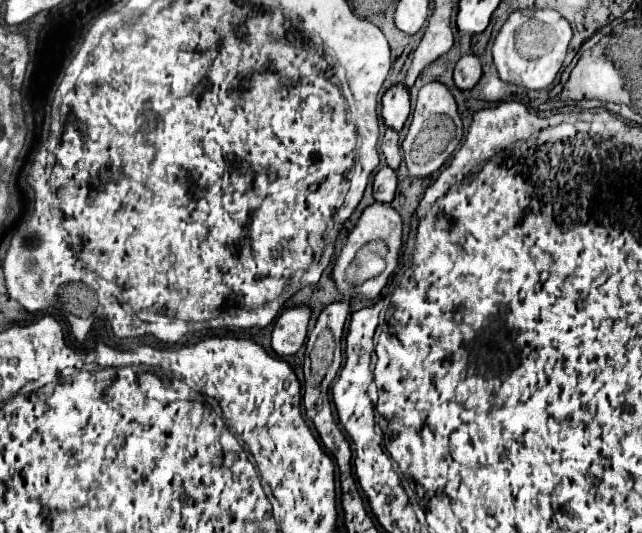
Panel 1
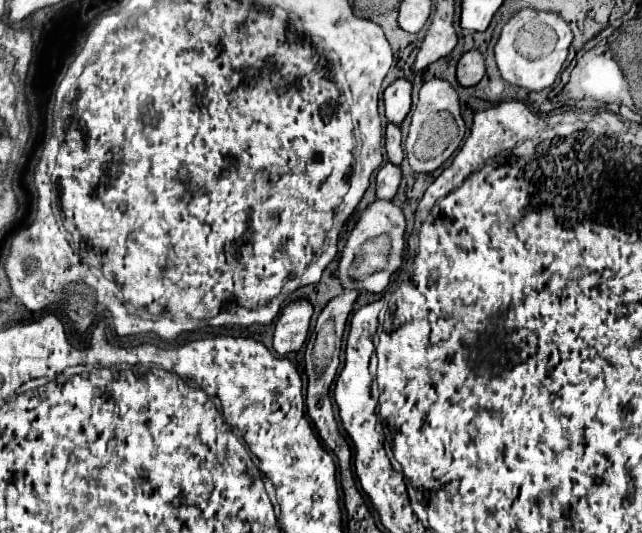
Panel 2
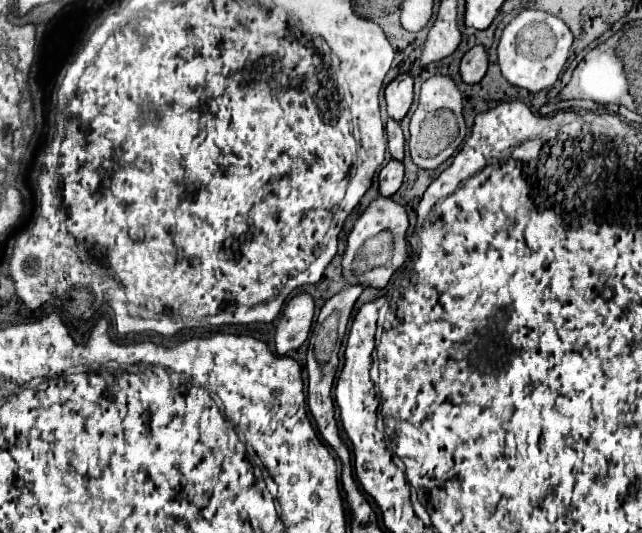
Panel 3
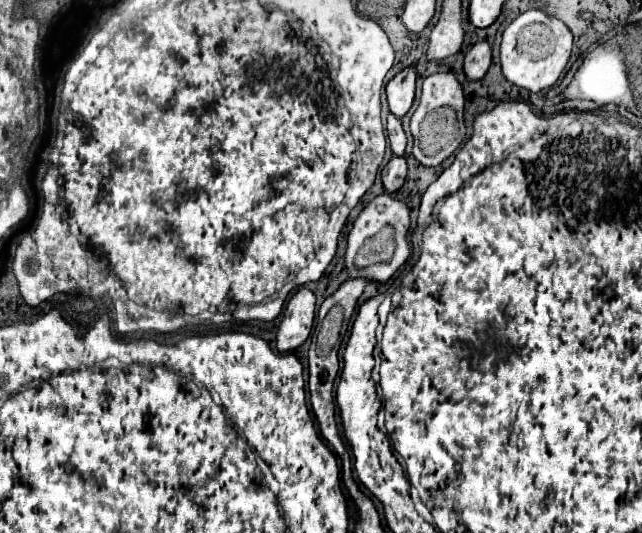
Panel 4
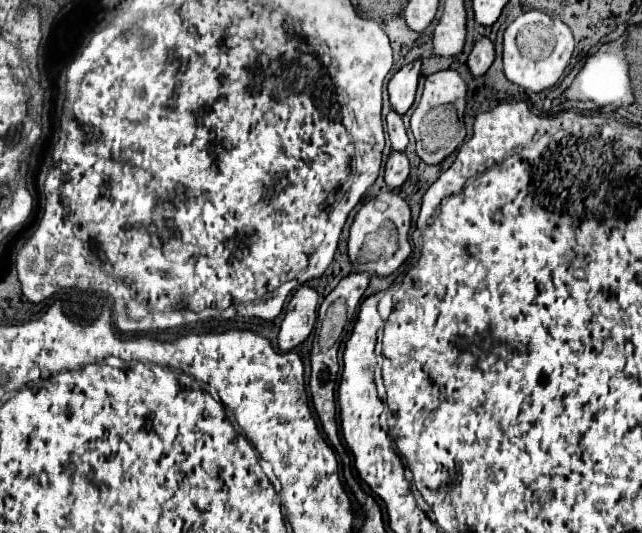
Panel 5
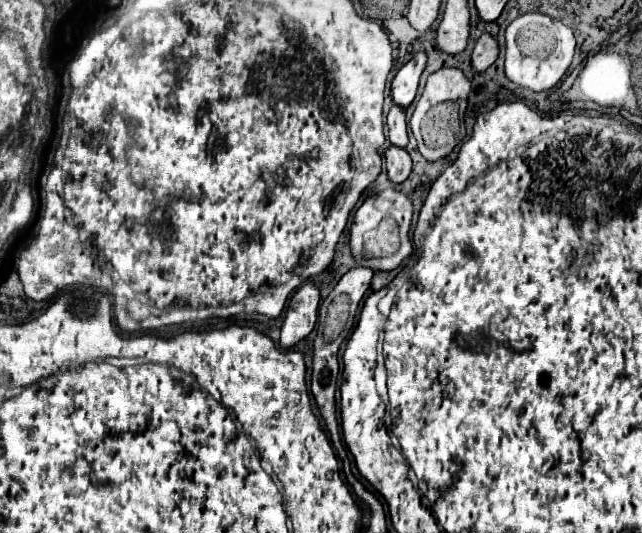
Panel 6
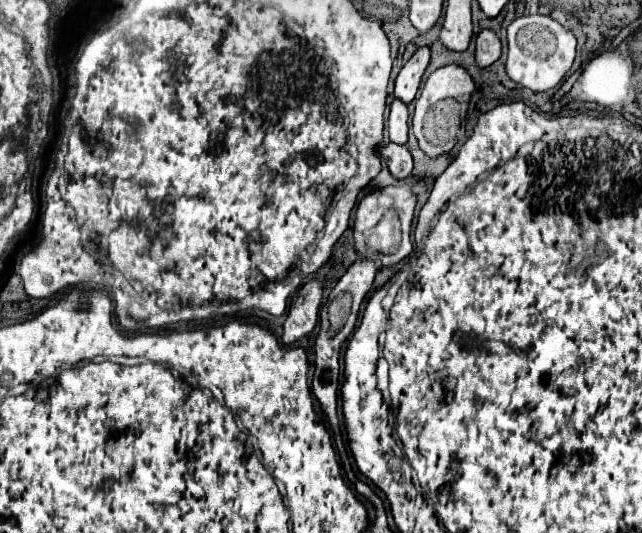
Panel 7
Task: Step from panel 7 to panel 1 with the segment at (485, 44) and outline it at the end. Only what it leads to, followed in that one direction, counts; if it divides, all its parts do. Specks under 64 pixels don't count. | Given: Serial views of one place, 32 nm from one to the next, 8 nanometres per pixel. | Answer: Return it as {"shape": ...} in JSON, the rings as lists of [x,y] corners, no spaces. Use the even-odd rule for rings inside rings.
{"shape":[[[466,54],[458,60],[454,68],[454,84],[460,90],[470,90],[476,86],[476,82],[482,76],[482,64],[474,54]]]}

